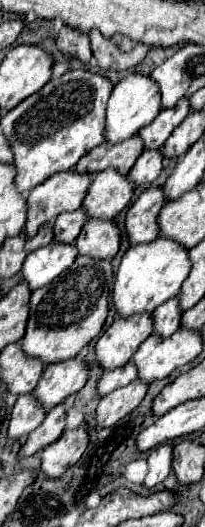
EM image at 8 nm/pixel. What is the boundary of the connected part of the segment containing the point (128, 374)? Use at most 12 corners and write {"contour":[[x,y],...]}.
{"contour":[[130,362],[104,372],[100,396],[130,384],[138,374]]}

